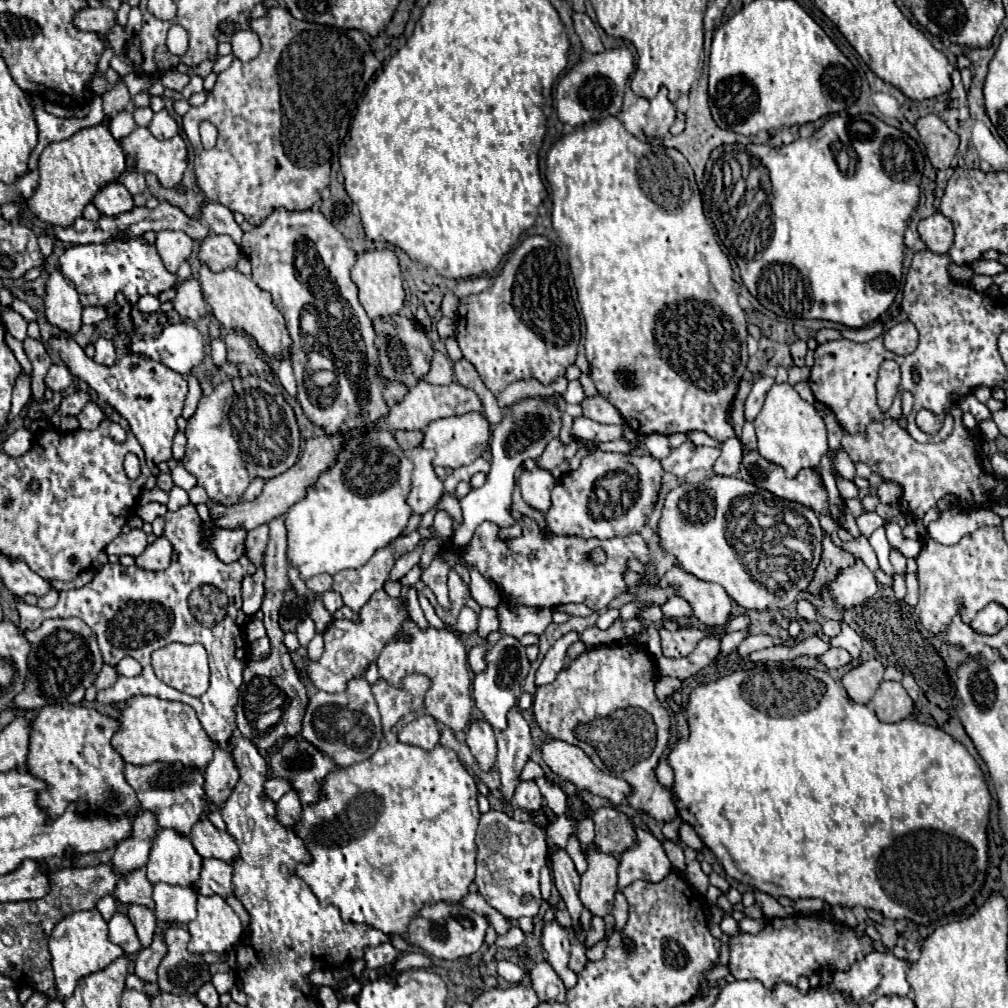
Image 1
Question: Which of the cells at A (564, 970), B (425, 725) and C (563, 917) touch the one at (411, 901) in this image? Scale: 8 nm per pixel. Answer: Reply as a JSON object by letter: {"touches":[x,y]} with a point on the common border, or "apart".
{"A":"apart","B":{"touches":[416,745]},"C":"apart"}

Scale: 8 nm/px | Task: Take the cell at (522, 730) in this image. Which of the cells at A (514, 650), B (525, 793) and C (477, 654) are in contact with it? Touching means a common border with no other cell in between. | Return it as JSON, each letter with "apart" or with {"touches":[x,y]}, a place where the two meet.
{"A":{"touches":[506,720]},"B":{"touches":[514,791]},"C":"apart"}

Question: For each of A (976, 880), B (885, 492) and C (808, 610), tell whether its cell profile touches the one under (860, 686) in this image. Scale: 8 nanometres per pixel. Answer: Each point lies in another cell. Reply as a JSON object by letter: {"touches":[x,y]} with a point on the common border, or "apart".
{"A":{"touches":[851,697]},"B":"apart","C":"apart"}

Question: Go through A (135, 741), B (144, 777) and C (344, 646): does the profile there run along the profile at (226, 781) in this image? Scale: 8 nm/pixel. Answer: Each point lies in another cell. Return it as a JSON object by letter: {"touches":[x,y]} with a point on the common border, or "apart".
{"A":{"touches":[212,757]},"B":{"touches":[203,788]},"C":"apart"}

